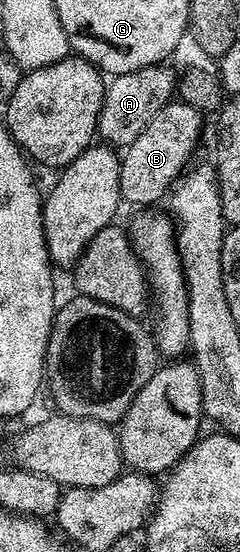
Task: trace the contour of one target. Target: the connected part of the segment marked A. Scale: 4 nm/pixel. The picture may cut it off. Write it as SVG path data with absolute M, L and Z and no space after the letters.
M168 64L138 68L138 72L126 72L115 75L104 87L102 112L98 116L96 129L99 137L113 148L127 148L158 116L158 112L168 102L173 101L178 90L178 74L168 67Z

